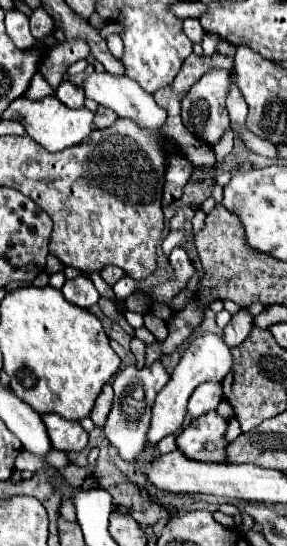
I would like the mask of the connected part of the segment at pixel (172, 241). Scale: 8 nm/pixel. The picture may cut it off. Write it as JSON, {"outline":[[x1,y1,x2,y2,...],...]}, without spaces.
{"outline":[[183,229,171,231,171,233,165,237,165,241,163,241,163,251,165,251,165,255,169,255,175,247,183,247,185,251,189,251,189,255,191,255,193,261,195,261,195,265,199,267,199,259,197,259,195,243,191,243,191,241,187,241,187,239,189,239,189,235,187,235]]}

